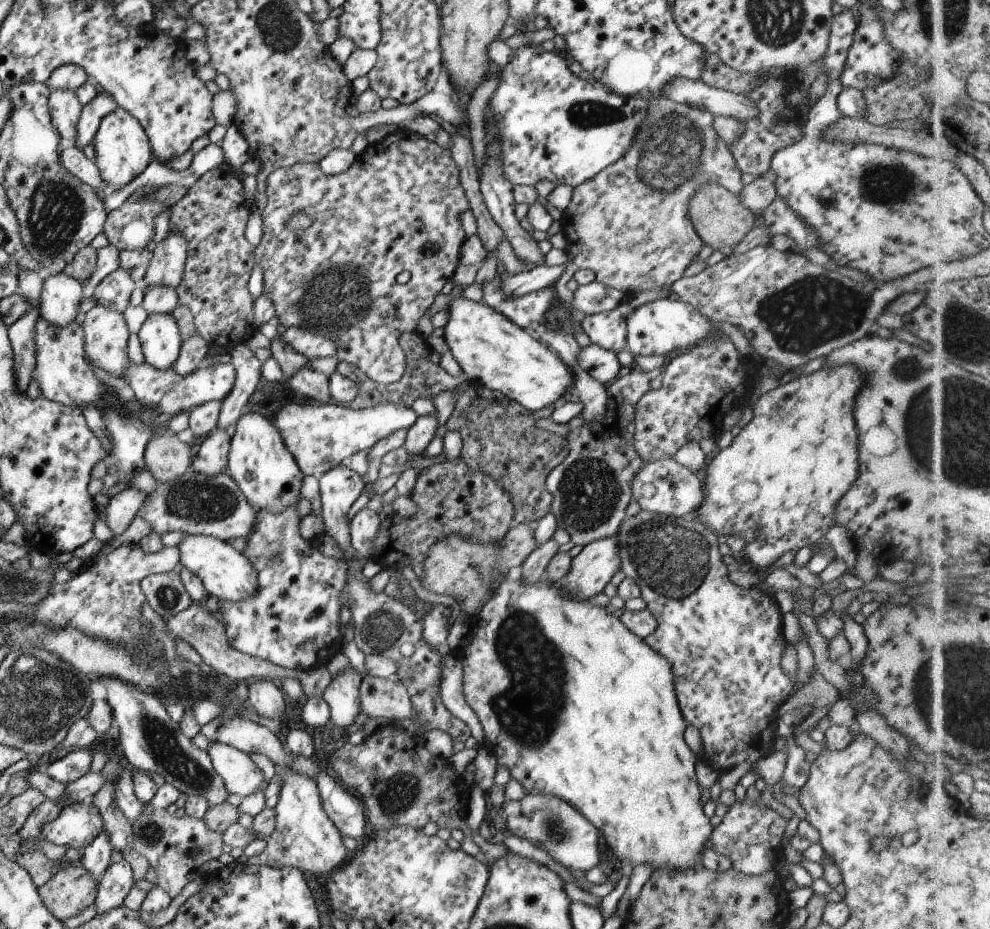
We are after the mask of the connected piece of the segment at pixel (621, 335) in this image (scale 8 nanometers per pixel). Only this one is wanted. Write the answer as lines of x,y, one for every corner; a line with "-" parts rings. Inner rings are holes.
621,309
583,315
579,325
591,344
611,350
615,355
625,350
626,320

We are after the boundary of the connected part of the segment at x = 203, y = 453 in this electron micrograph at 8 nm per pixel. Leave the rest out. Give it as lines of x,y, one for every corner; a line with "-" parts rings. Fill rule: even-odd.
215,428
197,442
190,470
201,472
205,476
215,476
226,471
230,434

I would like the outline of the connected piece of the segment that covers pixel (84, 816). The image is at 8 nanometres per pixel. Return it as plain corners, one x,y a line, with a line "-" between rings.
90,801
62,807
59,816
40,828
40,837
54,845
83,850
102,830
102,819

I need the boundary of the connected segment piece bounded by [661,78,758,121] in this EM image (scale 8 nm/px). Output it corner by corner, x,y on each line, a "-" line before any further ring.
673,78
663,86
661,94
675,103
705,110
713,117
719,115
739,121
755,118
758,114
747,96
708,86
705,79

